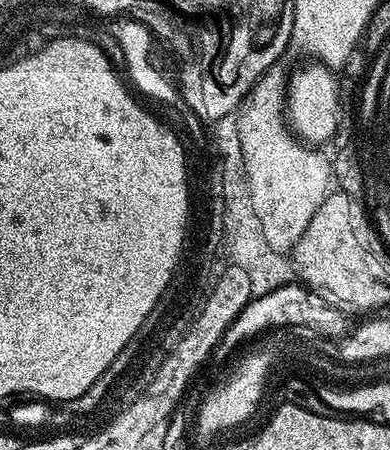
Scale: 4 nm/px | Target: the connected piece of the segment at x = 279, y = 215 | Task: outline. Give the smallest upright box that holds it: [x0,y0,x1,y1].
[234,66,333,254]

